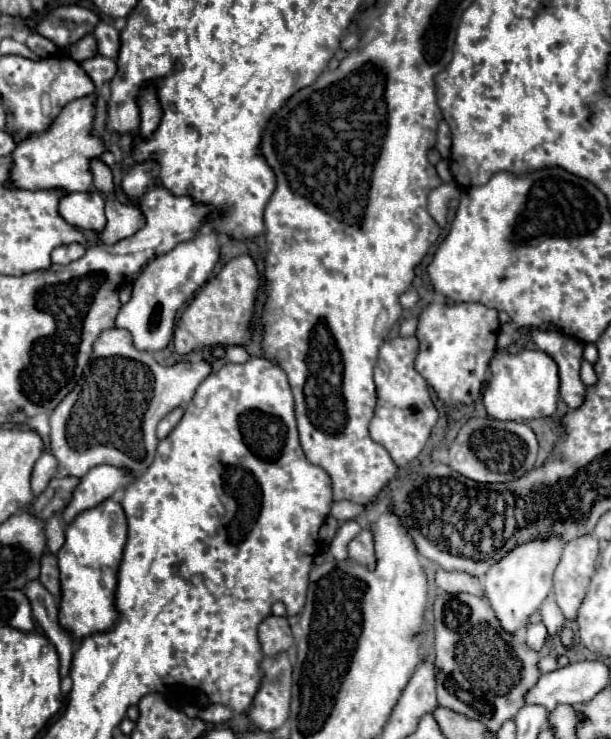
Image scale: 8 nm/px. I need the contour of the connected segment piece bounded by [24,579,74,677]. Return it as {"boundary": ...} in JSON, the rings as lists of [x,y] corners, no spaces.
{"boundary":[[[32,579],[30,583],[26,583],[24,593],[30,599],[32,615],[34,615],[36,623],[42,627],[44,635],[54,643],[54,647],[58,651],[62,677],[68,675],[68,669],[70,669],[70,663],[72,663],[74,641],[58,623],[58,603],[56,603],[56,599],[46,591],[46,587],[42,587],[42,583],[38,579]]]}

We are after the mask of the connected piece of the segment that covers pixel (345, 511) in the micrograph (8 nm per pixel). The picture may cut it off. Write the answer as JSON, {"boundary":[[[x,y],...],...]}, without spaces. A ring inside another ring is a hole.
{"boundary":[[[340,501],[340,503],[332,505],[330,515],[338,521],[348,521],[348,519],[354,519],[356,515],[360,515],[362,511],[364,511],[364,507],[360,507],[360,505],[354,505],[350,501]]]}

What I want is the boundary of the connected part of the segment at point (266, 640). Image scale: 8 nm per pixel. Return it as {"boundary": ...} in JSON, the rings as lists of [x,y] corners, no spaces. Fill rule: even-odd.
{"boundary":[[[268,615],[258,625],[258,639],[264,655],[278,655],[278,651],[288,651],[294,645],[288,619],[276,615]]]}

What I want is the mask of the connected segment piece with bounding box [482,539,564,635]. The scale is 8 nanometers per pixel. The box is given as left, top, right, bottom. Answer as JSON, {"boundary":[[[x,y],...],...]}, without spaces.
{"boundary":[[[560,539],[532,541],[526,545],[518,545],[504,559],[492,565],[490,571],[484,575],[482,579],[484,593],[496,613],[496,619],[502,623],[504,631],[510,631],[514,635],[518,629],[528,627],[530,615],[540,609],[542,601],[552,589],[552,575],[562,555],[562,549],[564,543]]]}

